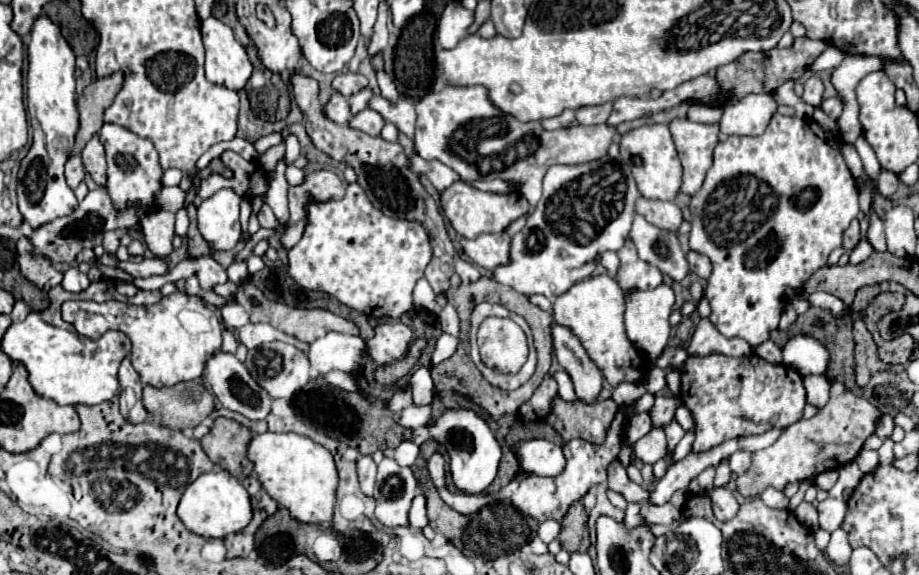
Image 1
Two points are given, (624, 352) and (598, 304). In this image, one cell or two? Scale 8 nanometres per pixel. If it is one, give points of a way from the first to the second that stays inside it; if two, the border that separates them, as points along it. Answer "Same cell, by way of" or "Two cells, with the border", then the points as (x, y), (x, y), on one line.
Same cell, by way of (617, 341)

